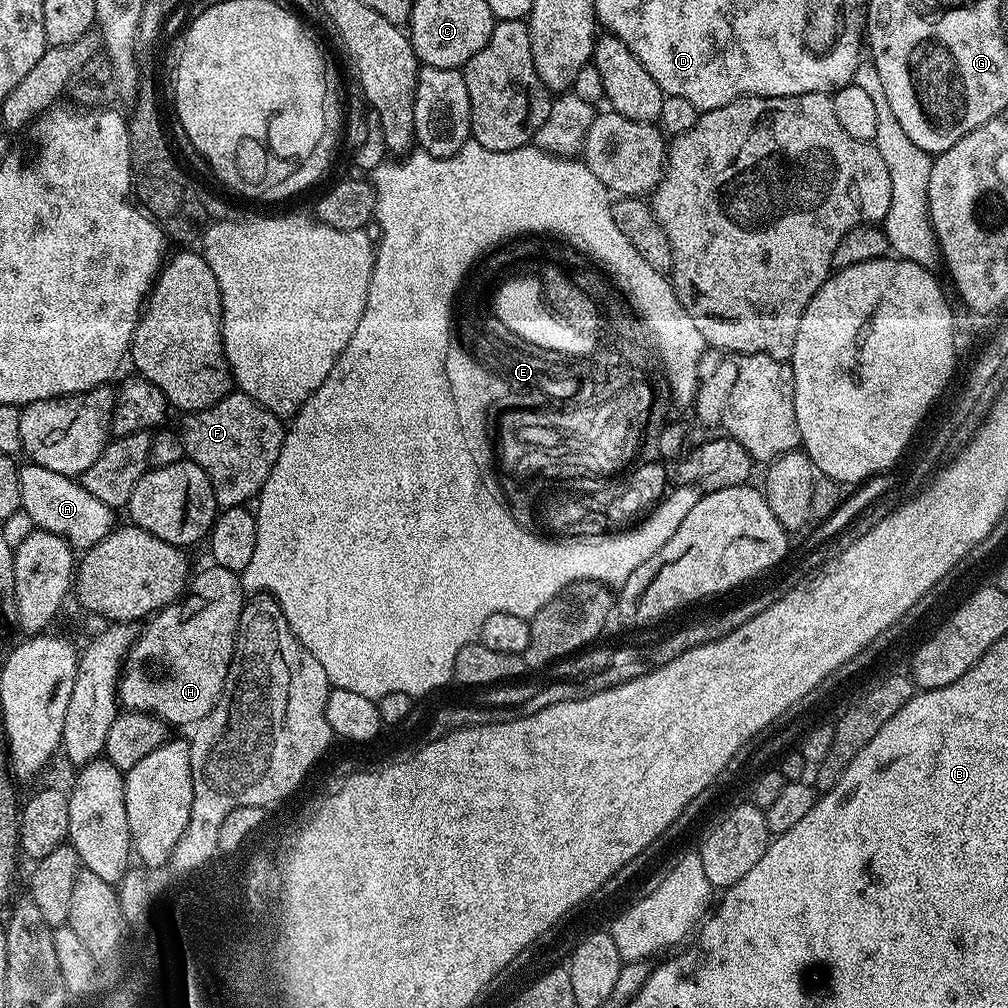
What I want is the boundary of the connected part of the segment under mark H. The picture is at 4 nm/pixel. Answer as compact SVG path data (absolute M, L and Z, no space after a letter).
M207 567L189 579L188 587L179 600L155 613L133 639L124 657L118 683L118 700L127 711L145 712L169 726L195 726L202 718L206 718L206 714L210 714L210 710L214 710L224 689L232 656L236 653L236 631L246 603L246 593L237 573L225 568Z

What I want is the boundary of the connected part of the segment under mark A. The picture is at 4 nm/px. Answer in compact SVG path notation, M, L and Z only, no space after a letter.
M31 462L20 468L22 482L22 510L32 519L39 531L53 532L68 541L76 550L92 548L117 527L117 513L106 502L98 502L83 484L66 474L54 474Z

